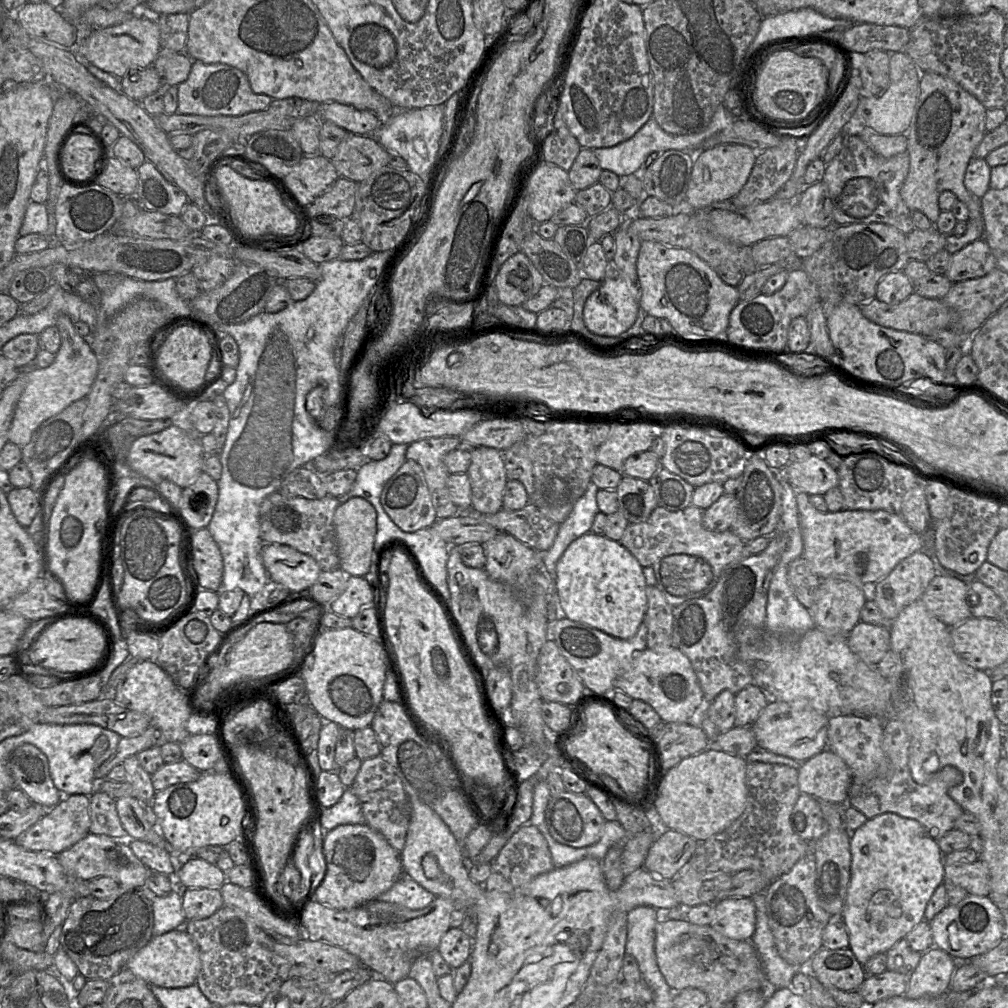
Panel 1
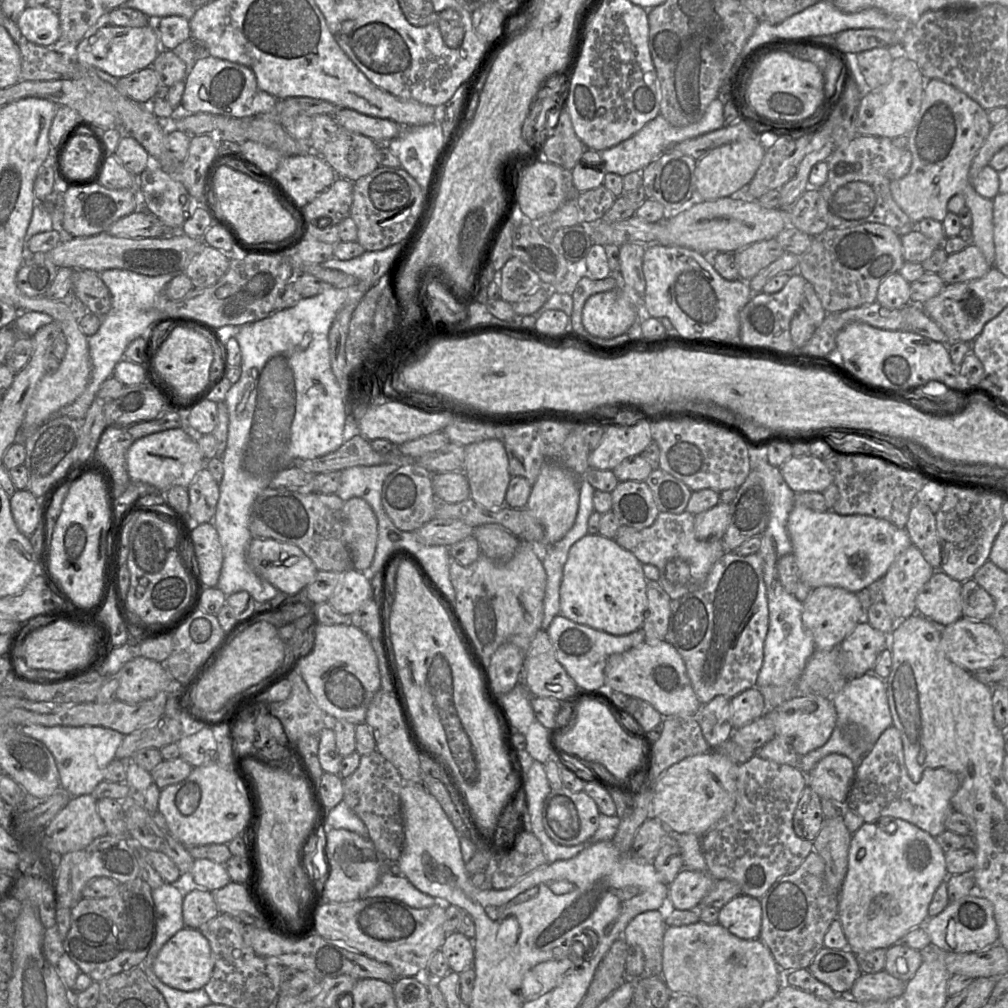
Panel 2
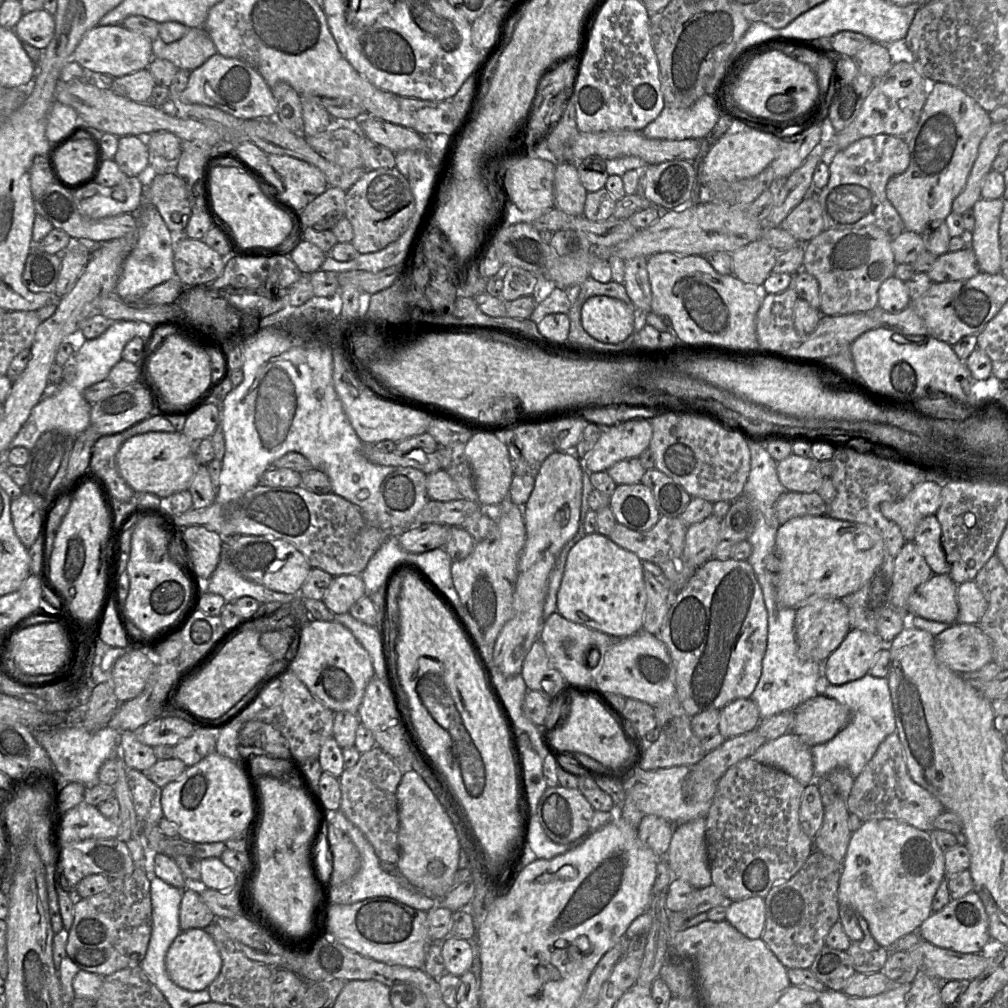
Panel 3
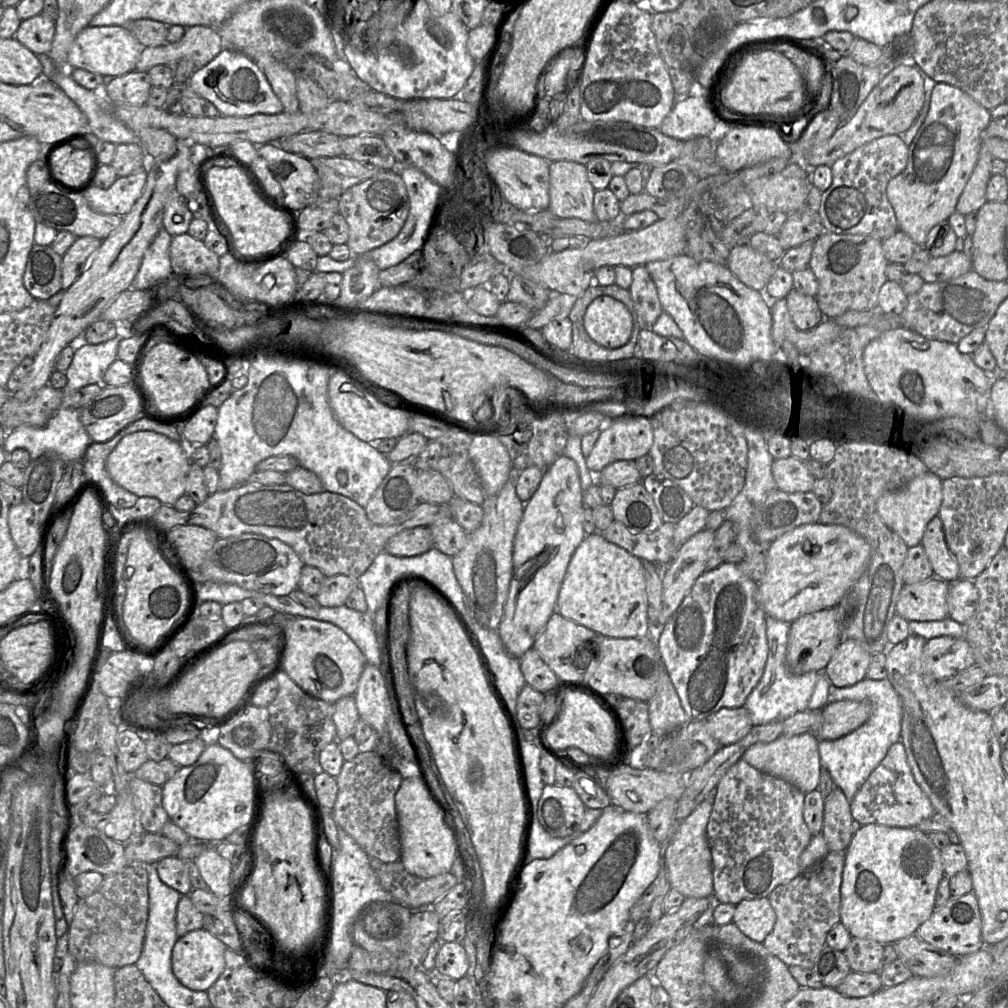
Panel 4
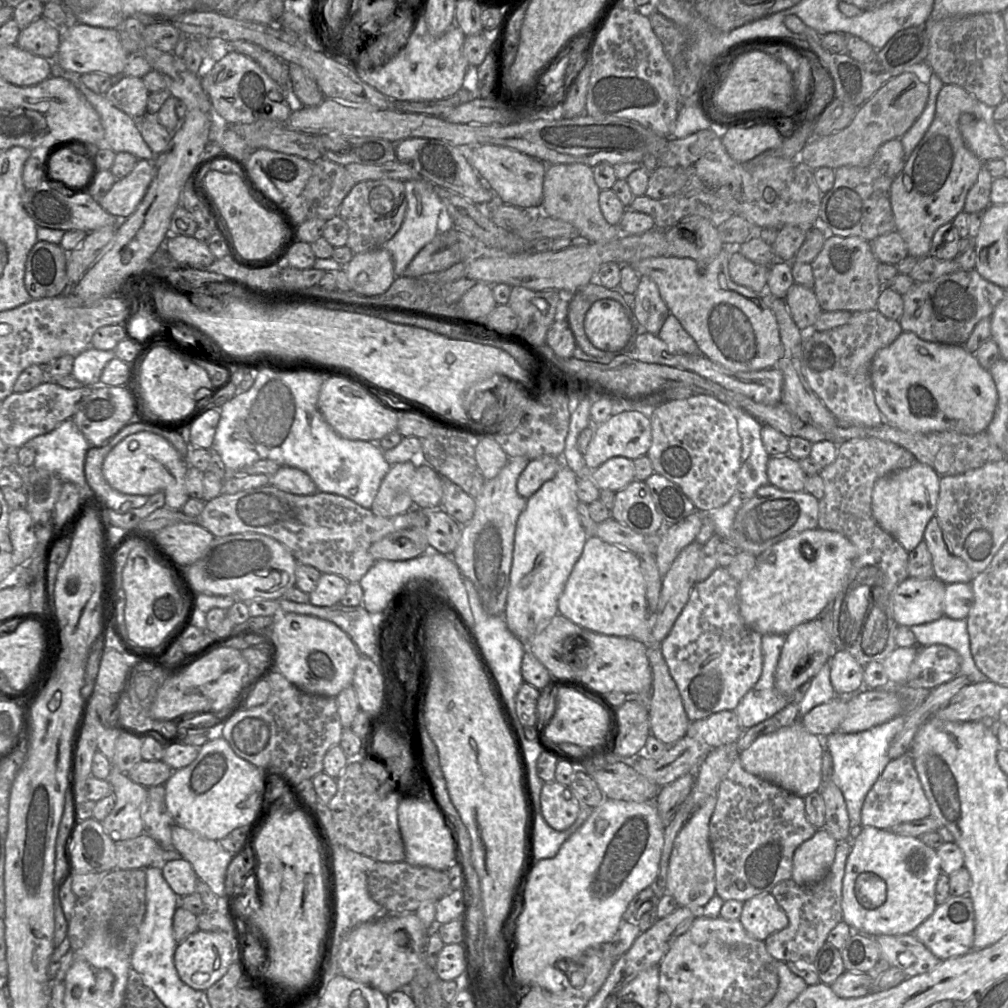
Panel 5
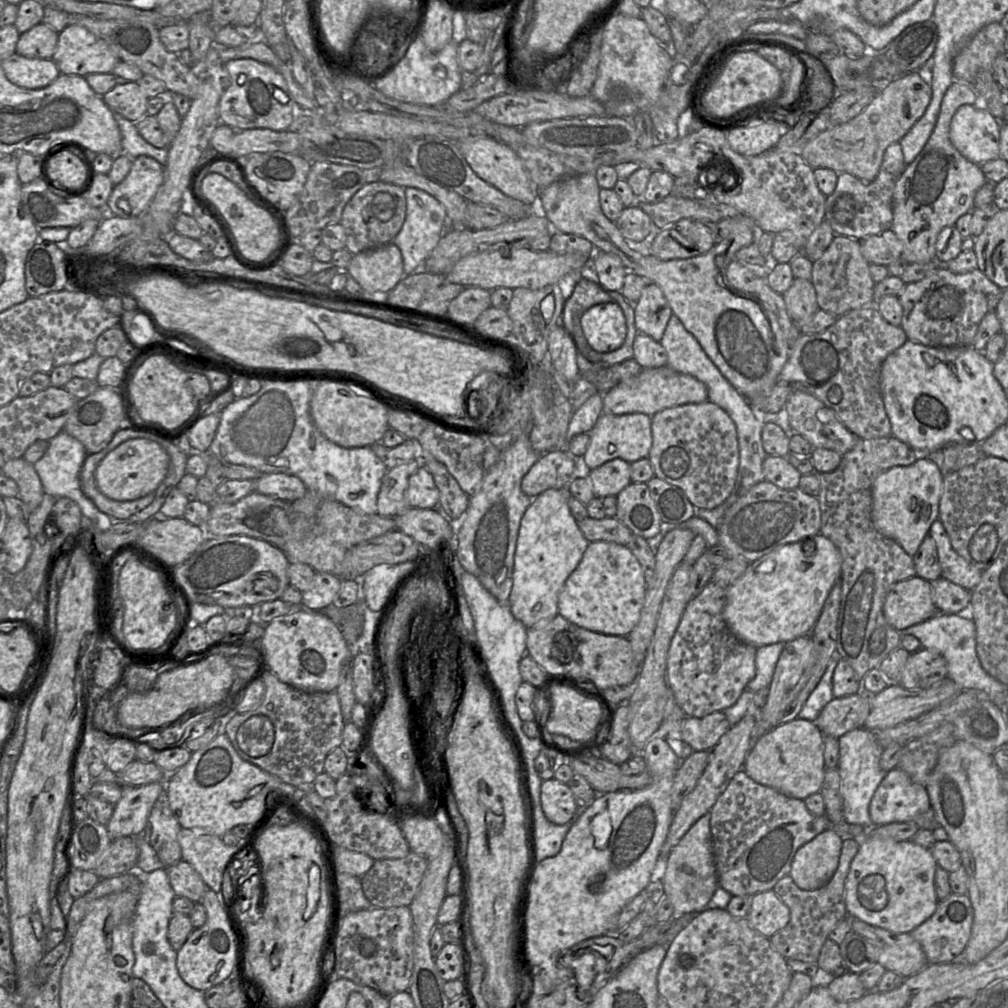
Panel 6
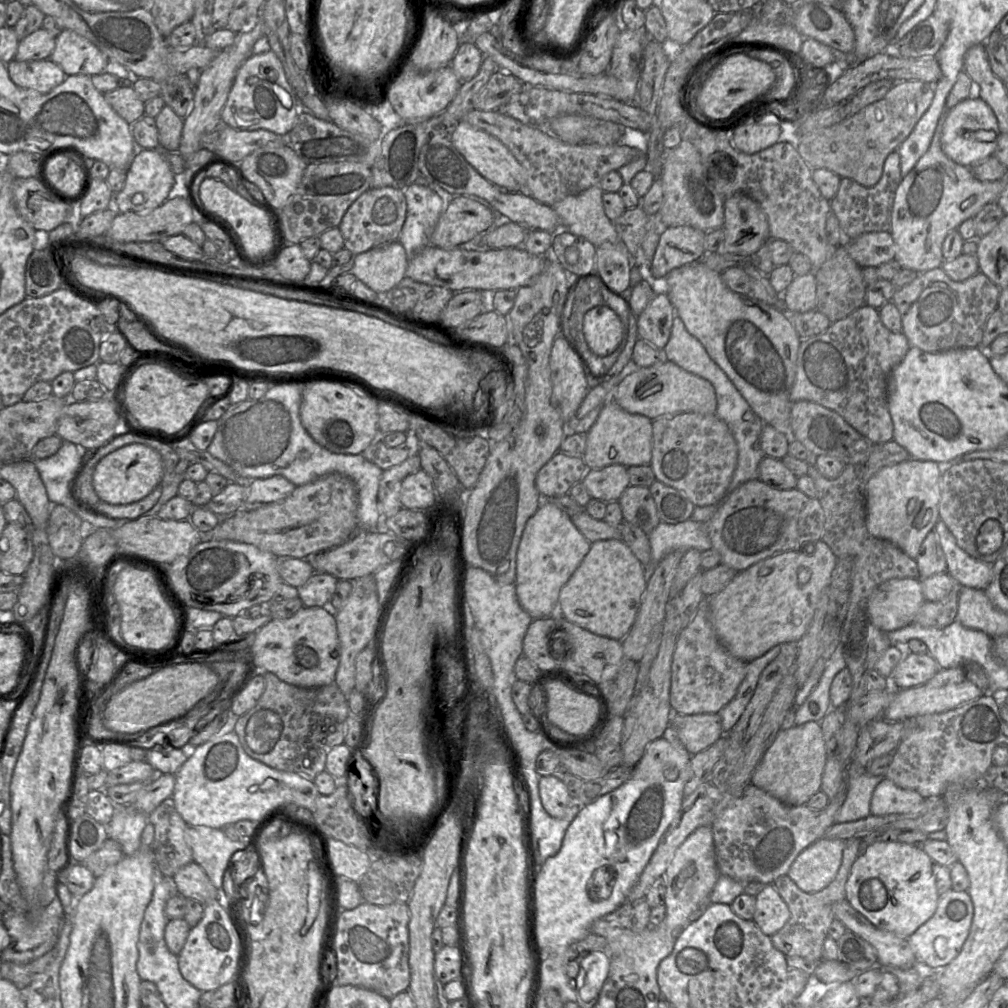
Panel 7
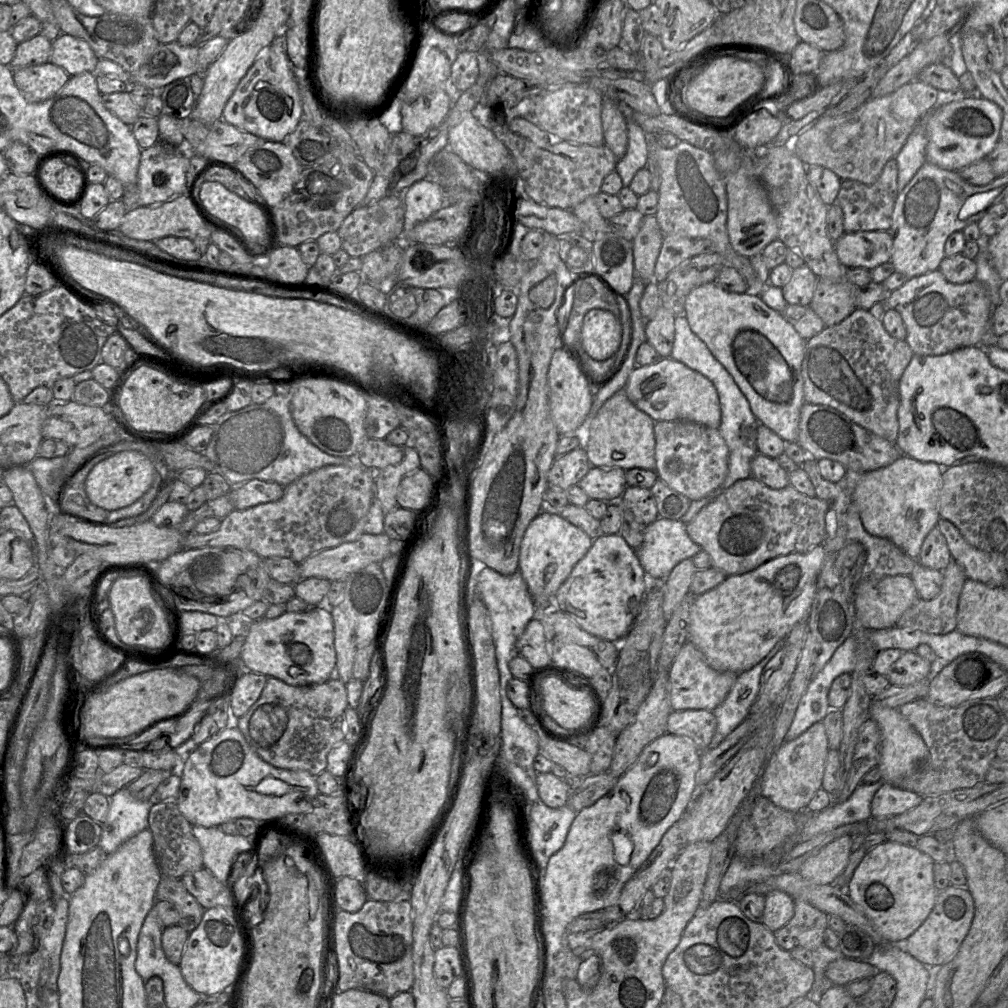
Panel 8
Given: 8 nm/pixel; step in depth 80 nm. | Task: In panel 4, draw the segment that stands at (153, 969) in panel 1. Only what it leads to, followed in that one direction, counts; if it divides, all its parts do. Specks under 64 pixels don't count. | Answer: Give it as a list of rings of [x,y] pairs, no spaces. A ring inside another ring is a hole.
[[[201,928],[179,937],[171,953],[172,971],[178,981],[193,991],[207,991],[219,978],[225,968],[224,953],[226,945]]]

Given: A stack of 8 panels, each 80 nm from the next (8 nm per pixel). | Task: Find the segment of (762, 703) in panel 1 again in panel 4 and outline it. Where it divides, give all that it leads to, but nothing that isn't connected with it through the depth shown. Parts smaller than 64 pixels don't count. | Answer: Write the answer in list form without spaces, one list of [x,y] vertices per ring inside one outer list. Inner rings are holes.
[[[745,706],[721,708],[708,716],[706,723],[708,732],[720,746],[737,742],[754,726]]]

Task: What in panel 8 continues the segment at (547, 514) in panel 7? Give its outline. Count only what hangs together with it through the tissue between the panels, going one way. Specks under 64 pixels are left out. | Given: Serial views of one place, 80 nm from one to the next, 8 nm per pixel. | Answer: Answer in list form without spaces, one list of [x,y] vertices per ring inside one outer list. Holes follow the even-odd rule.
[[[542,511],[530,522],[521,542],[518,567],[538,607],[538,614],[554,608],[556,592],[592,543],[589,535],[560,515]]]

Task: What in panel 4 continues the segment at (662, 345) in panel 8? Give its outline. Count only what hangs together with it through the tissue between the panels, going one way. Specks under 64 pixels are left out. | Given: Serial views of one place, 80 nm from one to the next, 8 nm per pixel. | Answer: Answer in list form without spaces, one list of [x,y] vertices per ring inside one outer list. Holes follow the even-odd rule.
[[[645,265],[632,269],[632,283],[629,292],[640,323],[645,327],[652,327],[663,312],[663,308],[655,283]]]

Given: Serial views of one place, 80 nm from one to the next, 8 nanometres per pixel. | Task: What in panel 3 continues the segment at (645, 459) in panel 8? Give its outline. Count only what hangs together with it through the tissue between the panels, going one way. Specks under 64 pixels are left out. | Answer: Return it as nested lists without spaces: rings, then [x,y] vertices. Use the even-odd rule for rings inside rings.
[[[633,419],[603,428],[596,445],[585,458],[591,473],[605,472],[624,459],[638,458],[651,442],[653,429],[650,420]]]

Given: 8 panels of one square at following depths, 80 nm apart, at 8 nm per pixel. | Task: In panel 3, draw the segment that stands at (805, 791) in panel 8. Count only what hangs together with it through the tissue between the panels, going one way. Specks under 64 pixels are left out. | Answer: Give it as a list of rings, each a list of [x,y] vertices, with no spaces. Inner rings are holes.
[[[792,732],[766,741],[749,758],[779,768],[803,785],[816,779],[811,746]]]

